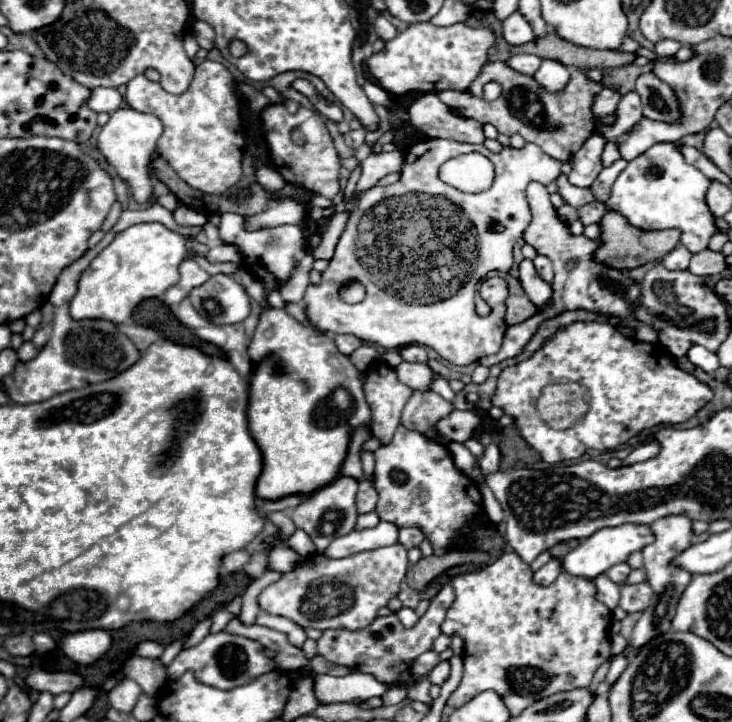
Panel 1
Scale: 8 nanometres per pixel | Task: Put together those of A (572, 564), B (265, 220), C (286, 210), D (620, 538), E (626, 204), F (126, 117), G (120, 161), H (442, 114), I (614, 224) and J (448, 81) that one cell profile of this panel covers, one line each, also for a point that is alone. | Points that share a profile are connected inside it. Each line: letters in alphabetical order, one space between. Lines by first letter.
A D
B C
E
F G
H
I
J

